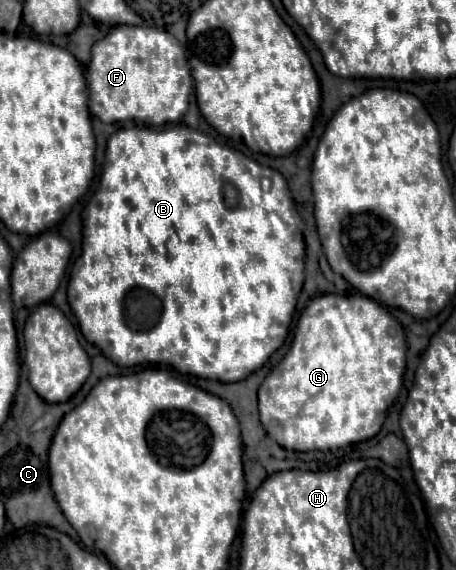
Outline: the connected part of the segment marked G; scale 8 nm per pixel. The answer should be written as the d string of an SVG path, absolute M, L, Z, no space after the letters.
M321 295L315 297L307 309L303 311L303 315L299 317L297 323L297 331L293 337L293 343L287 351L287 355L283 357L283 361L265 377L265 381L259 387L259 417L261 417L261 425L265 427L267 435L277 441L281 447L289 449L289 451L333 451L333 449L341 449L347 447L351 443L359 443L365 439L371 439L379 433L389 407L393 405L393 401L399 395L401 383L403 383L403 371L405 371L405 333L401 329L401 325L389 315L389 311L385 307L381 307L377 301L365 297L365 295Z

